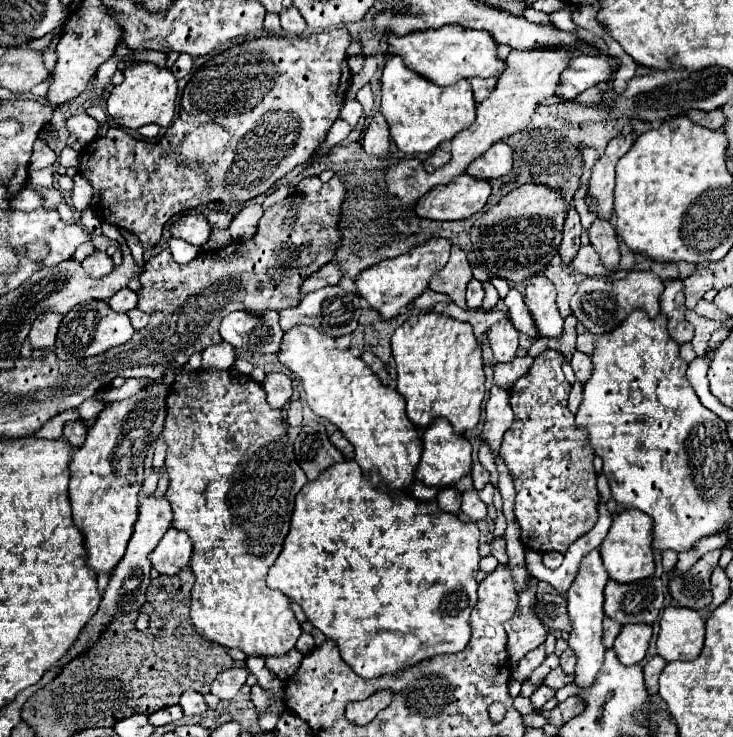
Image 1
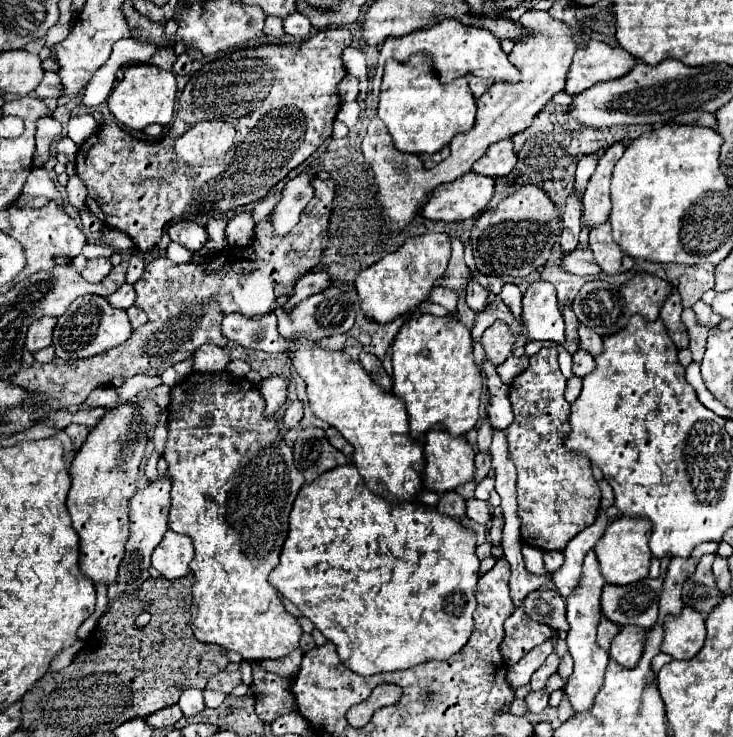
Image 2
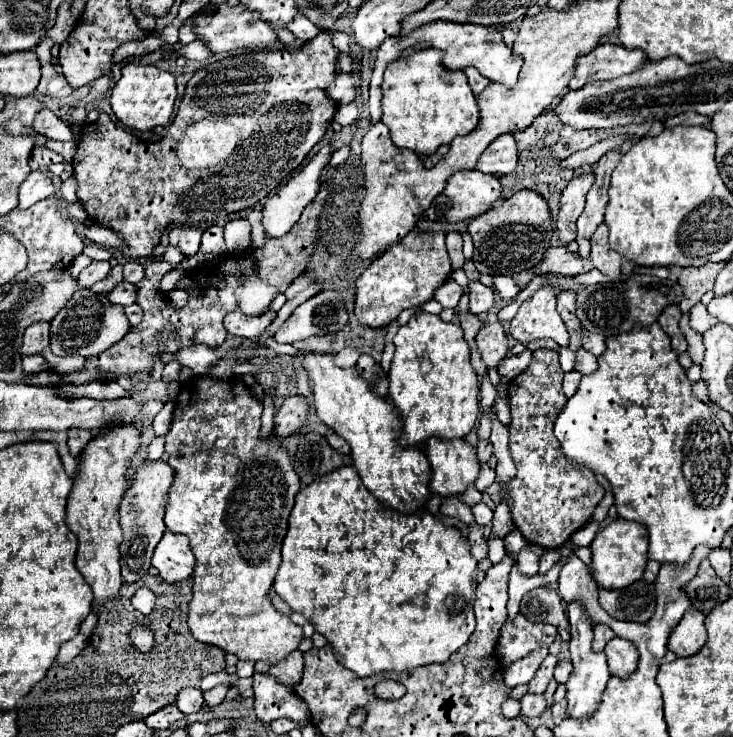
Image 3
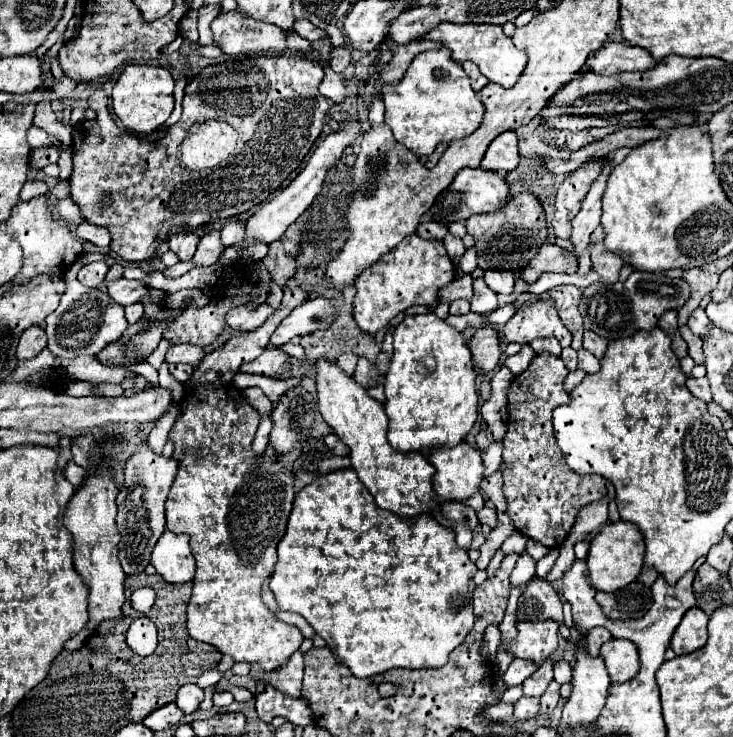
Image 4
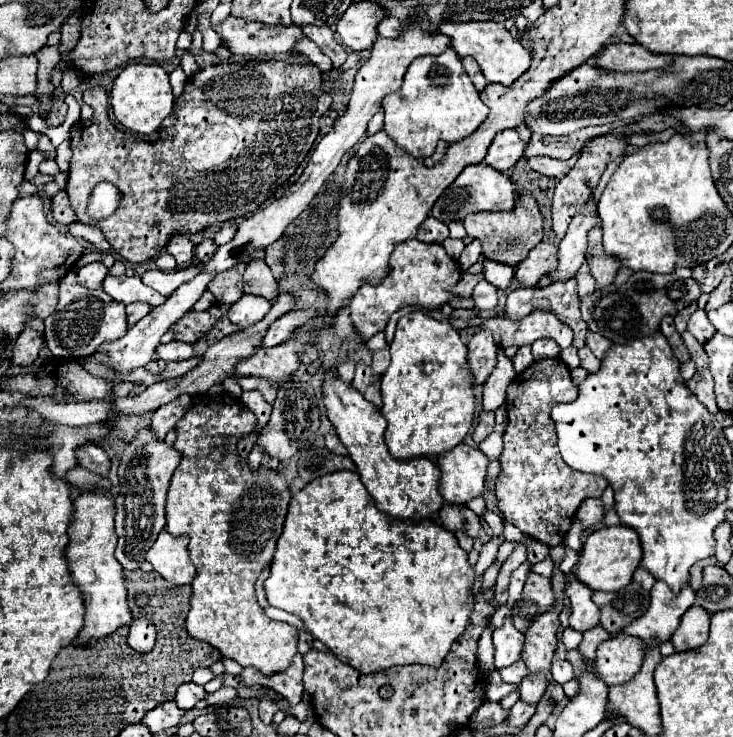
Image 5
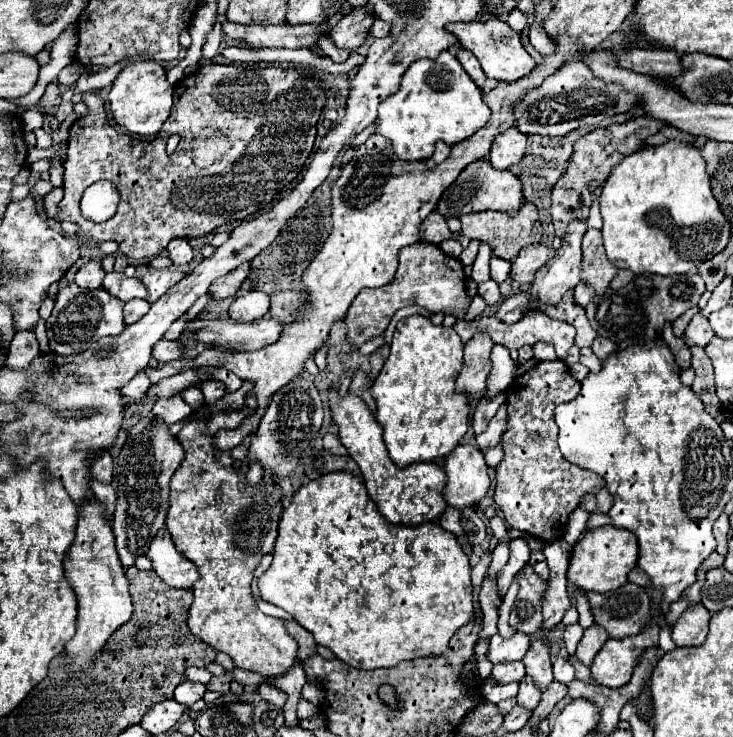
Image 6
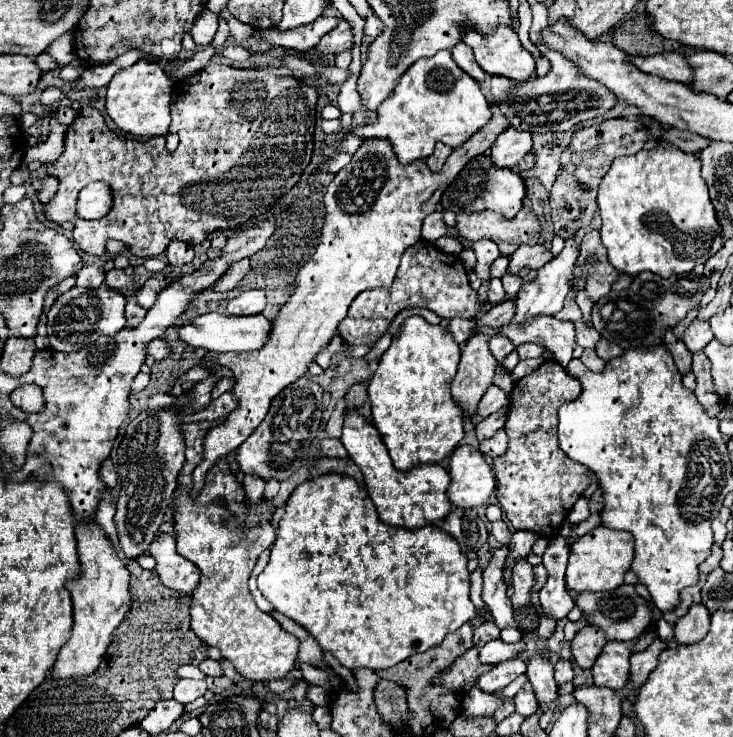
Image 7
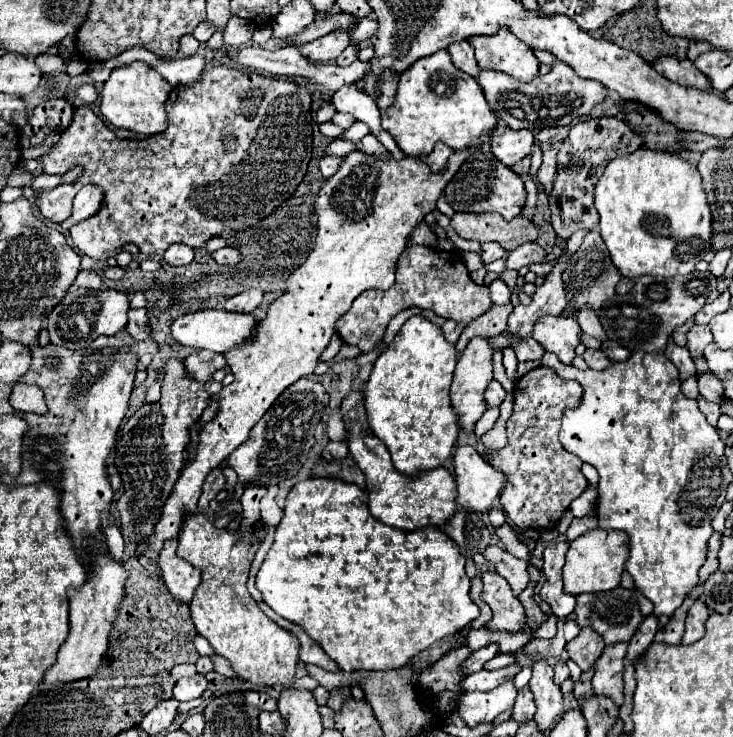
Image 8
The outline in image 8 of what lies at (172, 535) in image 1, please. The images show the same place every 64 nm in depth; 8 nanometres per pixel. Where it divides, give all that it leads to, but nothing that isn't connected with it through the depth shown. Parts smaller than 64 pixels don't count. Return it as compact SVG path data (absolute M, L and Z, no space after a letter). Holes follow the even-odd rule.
M166 540L164 548L160 550L158 566L162 570L164 584L166 584L168 592L172 594L172 598L188 604L192 600L196 588L200 586L202 578L196 568L192 568L188 562L184 562L182 558L176 556L176 548L178 548L176 540Z

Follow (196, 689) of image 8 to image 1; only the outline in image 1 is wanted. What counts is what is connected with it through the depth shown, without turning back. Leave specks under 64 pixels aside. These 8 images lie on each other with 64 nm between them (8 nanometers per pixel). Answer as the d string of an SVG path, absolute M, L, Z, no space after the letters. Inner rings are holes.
M186 690L180 696L180 706L182 706L186 716L198 716L198 714L202 714L208 708L204 698L202 698L202 694L196 692L196 690Z

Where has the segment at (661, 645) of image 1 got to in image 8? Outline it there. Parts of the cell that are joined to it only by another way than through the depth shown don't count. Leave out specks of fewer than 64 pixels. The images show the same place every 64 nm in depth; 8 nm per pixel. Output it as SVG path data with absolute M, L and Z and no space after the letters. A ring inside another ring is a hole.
M696 600L686 616L686 632L682 636L682 644L692 644L704 636L704 622L708 616L708 606L702 600Z

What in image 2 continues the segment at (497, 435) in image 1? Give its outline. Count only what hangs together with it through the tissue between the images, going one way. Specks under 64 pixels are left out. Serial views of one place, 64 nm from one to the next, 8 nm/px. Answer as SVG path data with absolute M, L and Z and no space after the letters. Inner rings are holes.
M484 360L484 374L486 374L486 386L492 394L492 404L488 408L488 420L492 428L504 430L514 420L510 400L508 400L508 386L500 380L496 366L492 366L488 360Z

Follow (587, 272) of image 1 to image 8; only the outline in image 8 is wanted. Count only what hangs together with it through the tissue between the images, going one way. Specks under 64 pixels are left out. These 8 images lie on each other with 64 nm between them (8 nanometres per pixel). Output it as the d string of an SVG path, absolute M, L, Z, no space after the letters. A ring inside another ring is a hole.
M528 242L528 244L522 244L520 248L508 252L508 256L506 256L506 268L518 270L518 268L522 268L526 264L542 262L544 256L546 256L546 252L536 242Z

